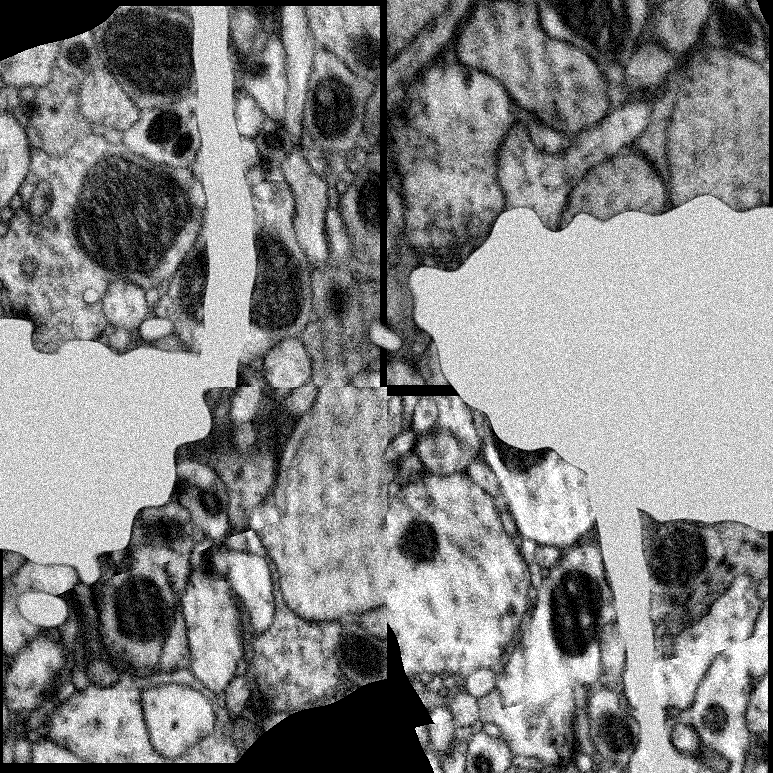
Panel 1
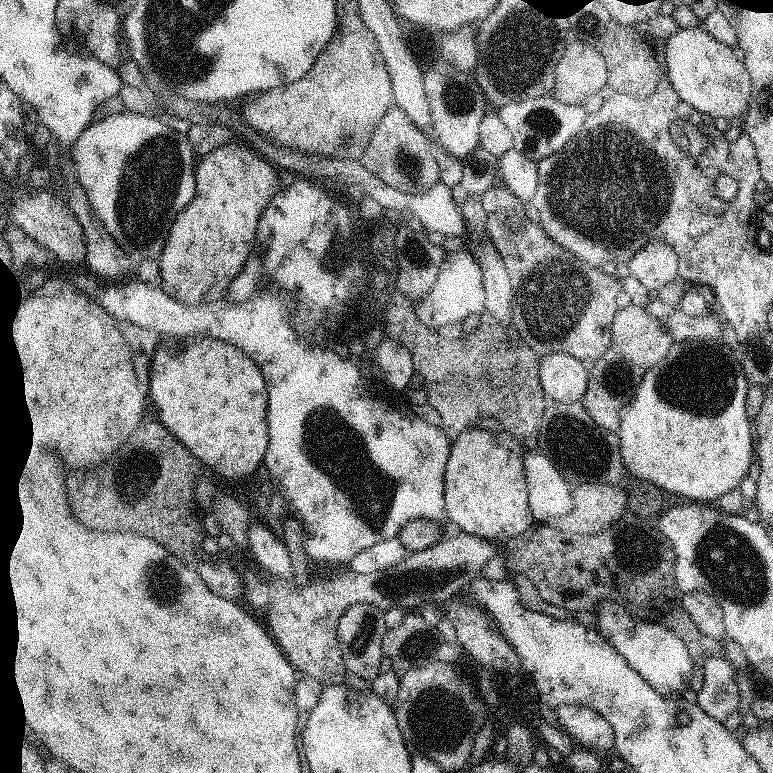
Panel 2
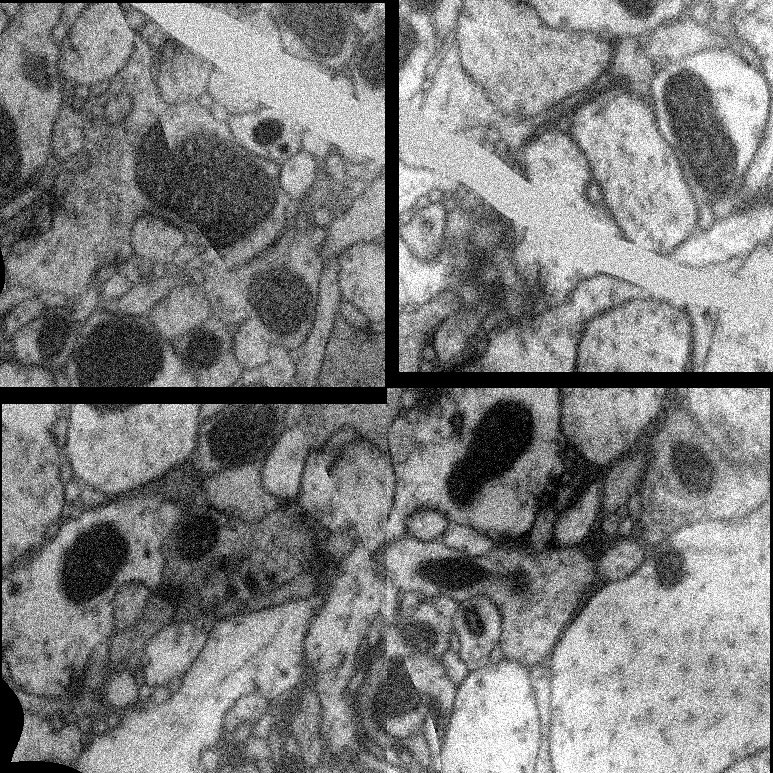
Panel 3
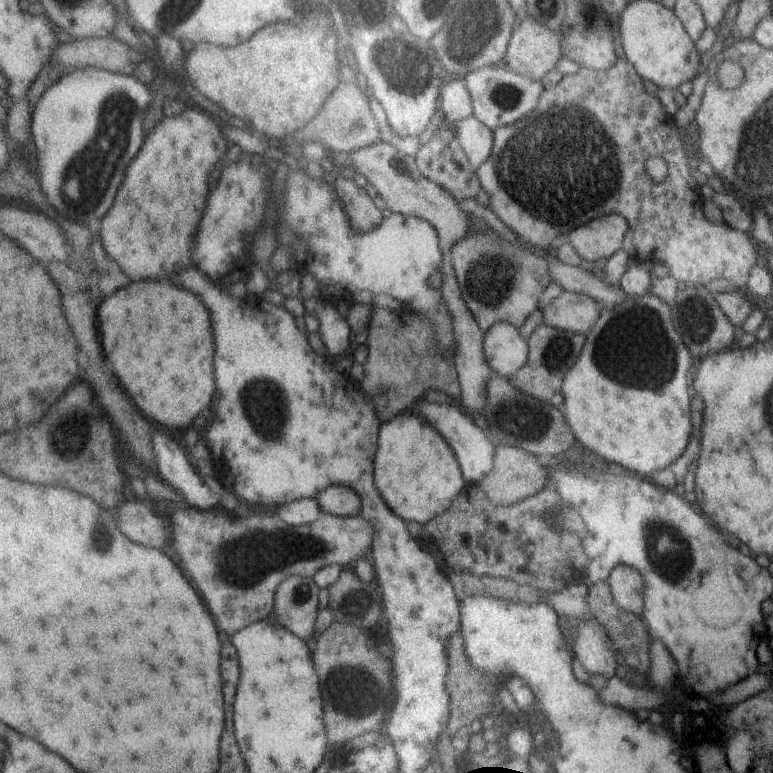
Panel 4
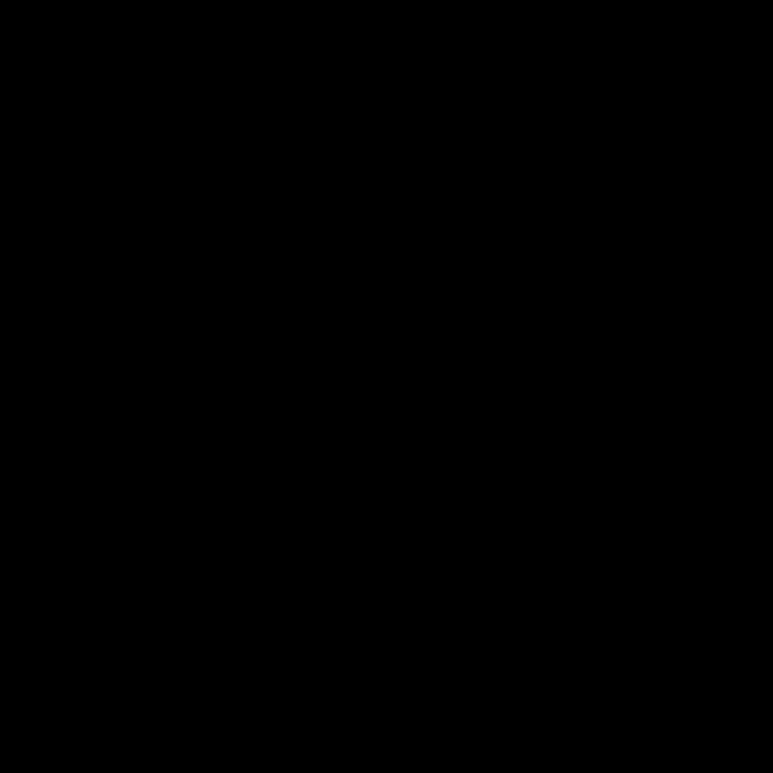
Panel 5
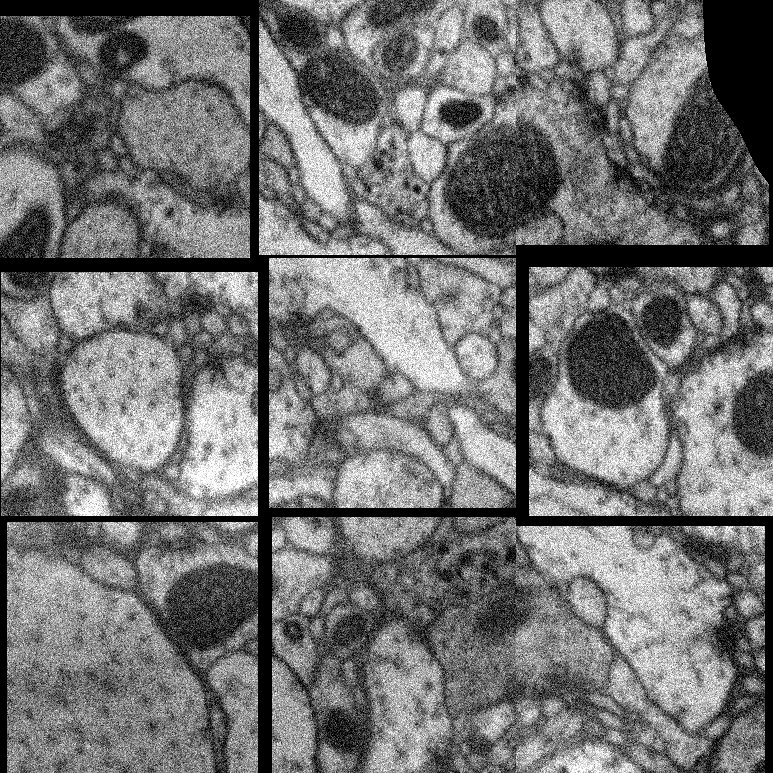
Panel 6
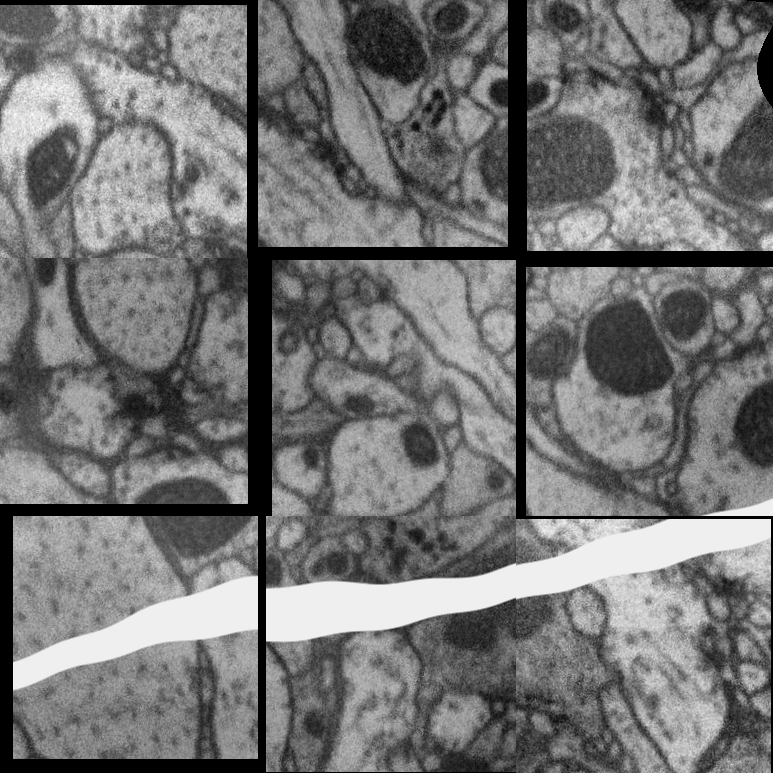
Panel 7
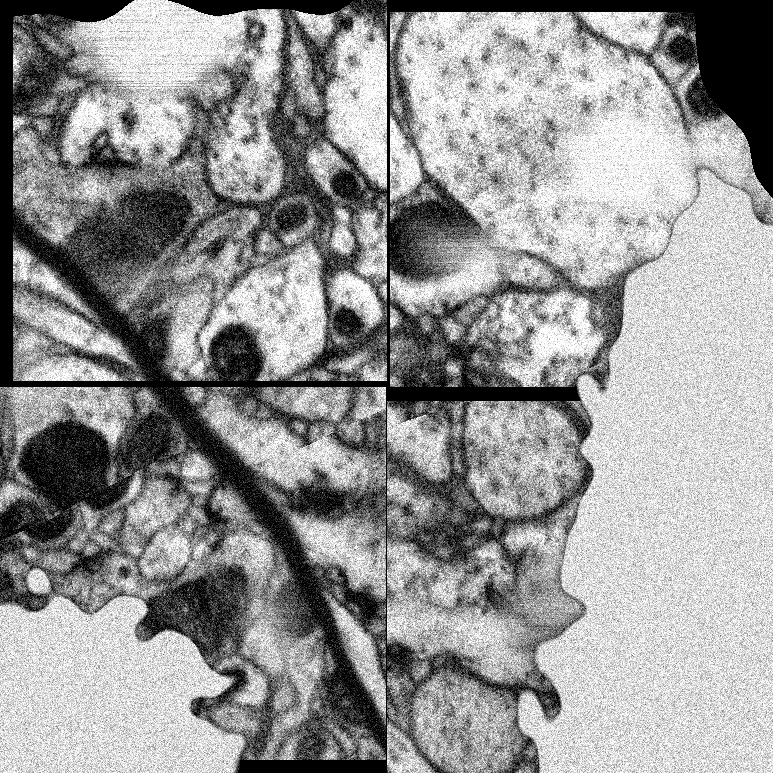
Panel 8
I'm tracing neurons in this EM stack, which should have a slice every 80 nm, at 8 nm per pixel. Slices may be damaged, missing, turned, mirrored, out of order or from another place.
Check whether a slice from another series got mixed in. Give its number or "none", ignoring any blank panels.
none

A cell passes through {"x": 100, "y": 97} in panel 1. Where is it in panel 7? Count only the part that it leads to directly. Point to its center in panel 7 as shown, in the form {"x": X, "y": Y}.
{"x": 541, "y": 51}

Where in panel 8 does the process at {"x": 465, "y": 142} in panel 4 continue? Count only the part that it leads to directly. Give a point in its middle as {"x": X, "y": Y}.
{"x": 256, "y": 641}

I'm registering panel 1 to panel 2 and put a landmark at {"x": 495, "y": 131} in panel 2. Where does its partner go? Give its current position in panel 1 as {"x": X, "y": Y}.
{"x": 240, "y": 115}

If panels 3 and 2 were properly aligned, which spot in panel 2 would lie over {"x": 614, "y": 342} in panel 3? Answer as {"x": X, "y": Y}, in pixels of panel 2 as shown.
{"x": 230, "y": 373}

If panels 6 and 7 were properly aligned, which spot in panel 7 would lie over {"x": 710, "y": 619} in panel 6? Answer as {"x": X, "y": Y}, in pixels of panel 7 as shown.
{"x": 706, "y": 651}

